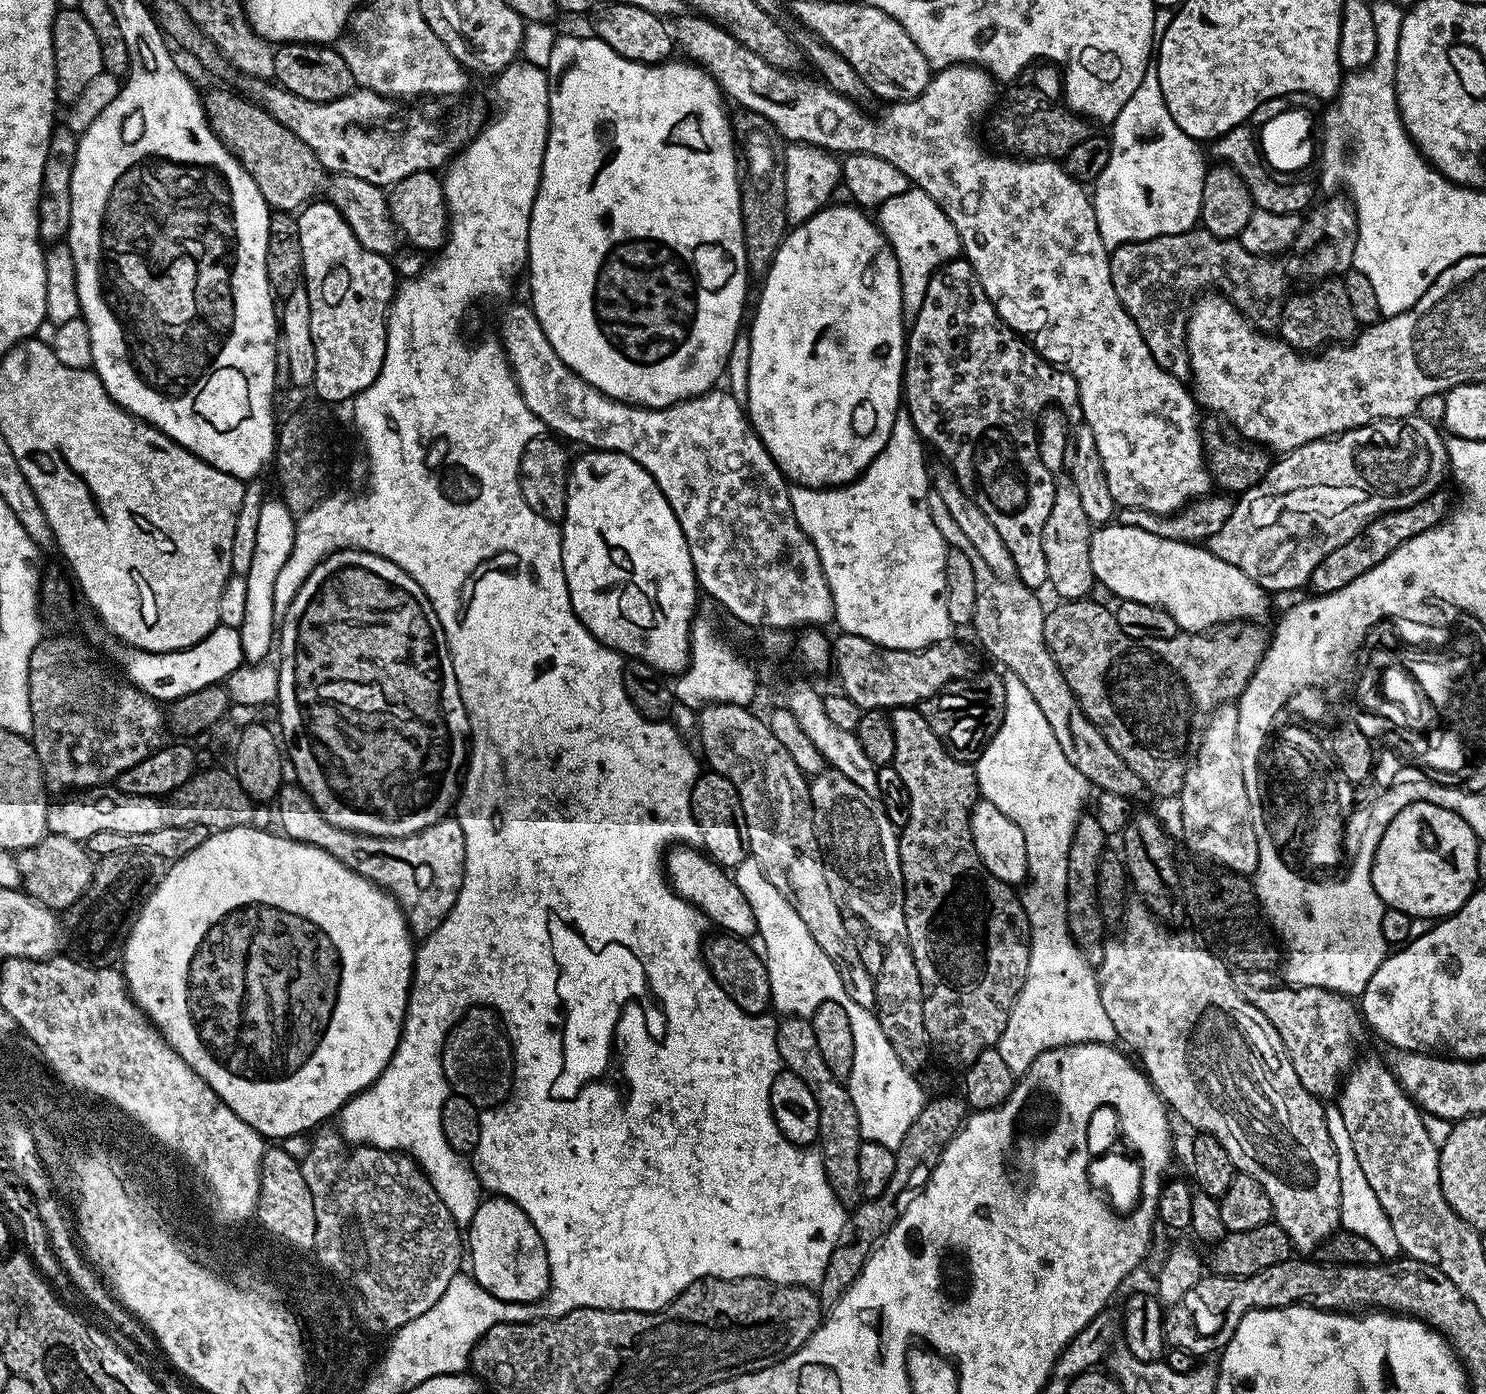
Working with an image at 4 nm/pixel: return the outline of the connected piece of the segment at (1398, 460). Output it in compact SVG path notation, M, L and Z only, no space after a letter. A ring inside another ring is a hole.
M1420 414L1403 416L1401 420L1376 420L1361 428L1351 428L1341 432L1339 436L1329 436L1326 440L1315 440L1306 446L1298 446L1292 452L1283 453L1253 488L1239 493L1238 499L1232 505L1230 518L1226 518L1226 526L1222 526L1222 530L1218 530L1218 534L1209 538L1206 547L1215 556L1222 558L1222 562L1230 562L1230 566L1238 566L1238 570L1242 570L1242 574L1254 578L1254 582L1258 582L1258 586L1262 586L1269 594L1292 592L1295 588L1302 587L1303 584L1305 587L1312 579L1314 566L1318 566L1318 562L1322 562L1322 558L1326 558L1326 554L1330 554L1330 550L1338 550L1338 546L1342 546L1342 542L1350 542L1350 538L1354 538L1354 534L1363 530L1374 517L1381 516L1383 512L1393 512L1399 508L1414 506L1443 485L1440 483L1443 482L1444 476L1446 480L1446 473L1449 471L1448 455L1444 445L1445 437L1440 436L1441 429L1437 428L1430 421L1423 420Z

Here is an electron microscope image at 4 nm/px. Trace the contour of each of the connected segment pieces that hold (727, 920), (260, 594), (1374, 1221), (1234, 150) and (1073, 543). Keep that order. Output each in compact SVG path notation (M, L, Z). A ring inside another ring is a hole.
M672 846L667 849L666 859L664 861L664 870L674 891L688 904L693 904L699 908L705 921L717 924L717 929L723 930L727 935L739 936L741 938L752 938L757 935L756 919L754 910L750 910L750 902L746 902L746 894L738 890L735 879L719 864L709 858L699 847L696 846Z
M276 498L270 504L270 510L264 511L258 518L258 539L254 546L254 562L250 562L246 582L246 610L242 618L240 637L244 659L249 664L262 664L274 652L274 641L278 636L278 617L274 610L274 582L290 558L290 550L296 537L296 520L294 513L285 506L284 501Z
M1339 1114L1325 1115L1324 1121L1330 1130L1330 1138L1334 1142L1334 1150L1338 1158L1338 1182L1340 1183L1340 1228L1350 1234L1359 1234L1366 1242L1374 1245L1381 1258L1396 1258L1401 1255L1398 1234L1394 1234L1392 1219L1382 1210L1382 1202L1374 1194L1370 1182L1366 1182L1366 1174L1358 1166L1358 1154L1354 1154L1354 1146L1348 1137L1346 1122L1342 1122Z
M1243 123L1237 128L1231 128L1226 134L1216 137L1210 144L1213 154L1216 155L1215 159L1219 163L1229 164L1244 179L1256 208L1270 210L1270 214L1300 216L1307 213L1317 199L1315 186L1307 184L1304 180L1296 180L1293 184L1283 184L1280 181L1283 179L1277 178L1270 171L1261 155L1261 145L1255 139L1252 141L1252 135L1254 135L1253 129L1247 123Z
M1061 475L1056 481L1050 518L1046 518L1046 526L1042 526L1042 550L1046 554L1048 584L1060 595L1061 601L1085 599L1096 584L1096 576L1090 566L1090 538L1093 531L1094 526L1086 518L1086 510L1078 498L1071 475Z

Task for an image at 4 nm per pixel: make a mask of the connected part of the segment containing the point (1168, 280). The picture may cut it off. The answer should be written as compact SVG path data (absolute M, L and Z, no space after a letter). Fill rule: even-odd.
M1193 226L1182 234L1149 236L1142 240L1132 240L1129 244L1115 245L1111 249L1108 261L1110 278L1114 282L1114 294L1118 294L1118 302L1122 302L1134 326L1138 326L1142 342L1150 346L1154 362L1158 362L1162 370L1166 370L1181 382L1187 381L1192 374L1186 347L1188 313L1201 293L1205 290L1215 290L1219 295L1226 297L1261 332L1272 334L1279 329L1280 315L1284 312L1284 302L1290 292L1288 272L1279 264L1279 259L1250 254L1250 250L1240 245L1239 239L1223 240L1207 232L1203 226Z

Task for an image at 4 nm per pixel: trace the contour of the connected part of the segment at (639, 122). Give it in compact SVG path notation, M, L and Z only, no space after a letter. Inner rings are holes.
M557 35L553 43L553 50L550 51L550 62L546 69L546 83L548 86L548 145L544 151L544 161L542 162L542 174L540 175L540 185L538 194L534 198L534 206L530 214L530 234L528 235L528 262L526 265L526 277L528 284L532 287L532 300L530 307L532 313L538 318L546 338L550 338L550 346L554 346L554 354L574 370L587 384L594 386L602 394L606 394L613 400L622 404L634 404L637 408L669 408L672 404L677 404L683 400L693 400L696 396L701 396L704 392L711 392L721 383L725 375L728 359L730 358L732 347L735 344L736 336L742 331L740 319L744 316L744 299L748 296L748 259L743 242L743 222L740 213L740 194L742 191L741 173L736 173L736 160L738 164L738 140L734 135L734 124L728 120L728 112L724 109L726 105L725 97L717 86L712 75L703 68L692 62L685 62L683 59L669 58L663 64L639 64L633 60L627 60L618 55L610 46L606 46L595 35L588 36L563 36Z

